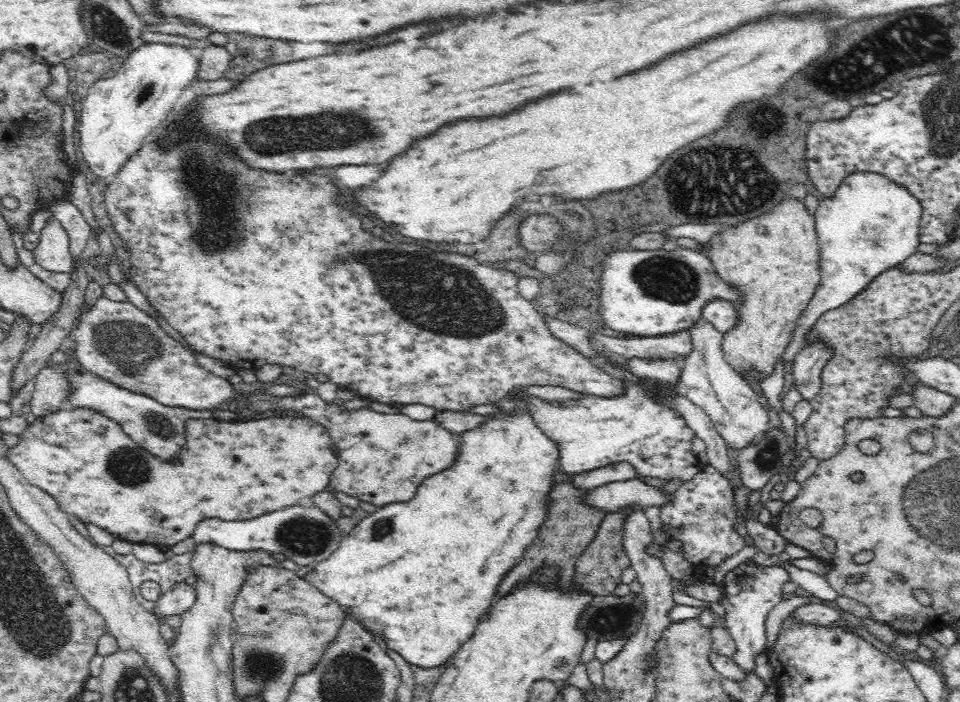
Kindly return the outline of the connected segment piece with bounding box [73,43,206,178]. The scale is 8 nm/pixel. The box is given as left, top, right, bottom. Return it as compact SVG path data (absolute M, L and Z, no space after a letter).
M144 43L127 57L114 78L92 88L82 102L82 118L73 120L82 130L82 154L90 170L102 178L120 171L125 159L164 126L186 88L206 80L200 77L200 56L190 47Z

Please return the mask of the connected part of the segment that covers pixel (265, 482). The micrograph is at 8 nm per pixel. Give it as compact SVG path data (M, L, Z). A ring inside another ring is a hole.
M68 406L67 410L60 410L54 412L48 418L39 418L34 422L28 422L28 430L24 430L20 436L20 442L16 442L16 446L7 449L6 456L12 464L14 464L16 471L36 485L41 490L48 492L58 502L60 509L69 516L82 521L86 524L96 524L112 533L116 538L126 540L133 544L152 544L157 547L161 546L176 546L188 538L194 536L198 524L202 520L208 518L217 518L224 522L242 522L244 520L254 520L260 518L264 514L272 514L272 512L284 511L298 506L309 506L314 502L319 494L329 492L333 493L335 490L332 487L332 479L330 479L330 472L338 466L338 447L331 436L330 430L326 430L324 426L318 422L312 421L310 418L303 416L285 416L285 417L271 417L264 419L250 419L245 421L219 421L217 419L208 420L205 417L195 418L192 416L186 420L186 445L184 450L180 450L180 458L176 458L176 462L168 463L158 458L154 454L143 450L139 445L136 445L129 437L122 431L119 425L110 418L104 418L102 414L96 414L94 410L75 410L75 407Z

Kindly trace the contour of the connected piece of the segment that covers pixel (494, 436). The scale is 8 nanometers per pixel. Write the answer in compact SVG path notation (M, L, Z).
M508 397L508 404L500 406L500 414L496 414L496 418L489 418L490 422L483 422L481 426L473 430L464 431L460 434L459 452L456 454L455 462L452 467L440 473L426 478L418 488L416 499L409 500L406 503L393 503L384 506L382 510L378 508L378 512L372 513L370 518L366 518L364 522L360 522L360 526L350 533L346 538L344 546L340 548L340 552L334 554L332 560L322 562L314 568L313 572L304 576L304 580L315 586L320 592L327 595L328 598L335 600L349 617L364 627L371 633L374 638L378 638L380 642L384 642L390 650L398 652L402 658L405 658L410 665L420 668L440 668L456 656L456 652L462 648L462 644L466 644L474 632L478 630L480 622L490 614L492 606L496 606L496 602L503 598L500 596L500 586L506 580L506 576L520 565L520 562L526 558L528 548L538 540L542 542L541 531L546 524L546 520L550 518L551 503L553 500L554 486L558 484L558 476L562 474L560 465L560 454L556 454L556 446L552 446L552 442L548 442L548 438L544 438L544 430L537 426L536 421L532 420L532 413L528 410L528 405L524 405L524 397Z

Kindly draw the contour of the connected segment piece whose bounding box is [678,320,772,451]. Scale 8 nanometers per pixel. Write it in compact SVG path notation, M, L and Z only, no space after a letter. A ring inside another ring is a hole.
M706 320L688 331L694 340L694 352L682 361L678 391L708 413L715 428L731 448L743 450L754 442L766 439L770 425L767 409L760 402L760 393L744 375L724 357L724 335Z

